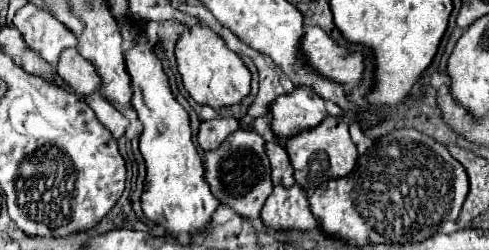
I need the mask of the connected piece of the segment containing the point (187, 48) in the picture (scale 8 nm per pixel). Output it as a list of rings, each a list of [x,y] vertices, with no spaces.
[[[194,26],[194,30],[184,30],[176,42],[174,56],[184,88],[198,104],[226,108],[238,104],[250,92],[250,72],[244,66],[242,58],[236,52],[228,50],[224,40],[206,26]]]

